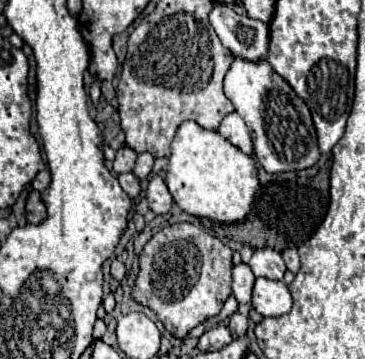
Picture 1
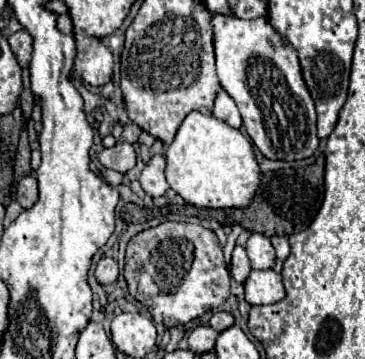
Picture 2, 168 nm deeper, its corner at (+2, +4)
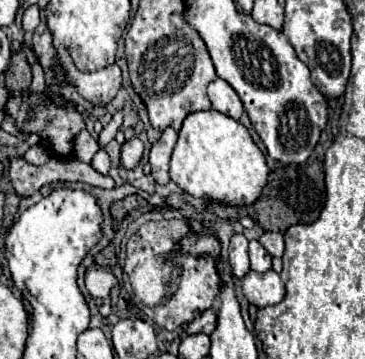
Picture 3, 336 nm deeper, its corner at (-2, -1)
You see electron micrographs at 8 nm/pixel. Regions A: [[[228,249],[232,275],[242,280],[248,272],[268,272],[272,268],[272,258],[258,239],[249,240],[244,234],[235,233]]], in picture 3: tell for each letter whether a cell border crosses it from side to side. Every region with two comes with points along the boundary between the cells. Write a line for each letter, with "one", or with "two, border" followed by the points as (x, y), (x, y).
A: two, border (249, 241), (247, 252), (251, 270)

